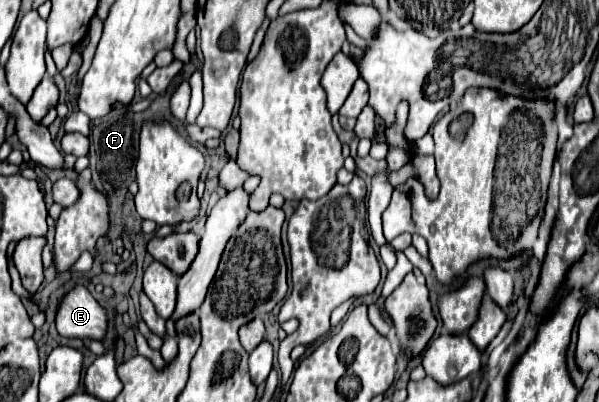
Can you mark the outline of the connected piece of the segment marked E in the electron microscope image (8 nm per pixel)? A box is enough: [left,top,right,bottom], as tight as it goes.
[56,285,108,341]

